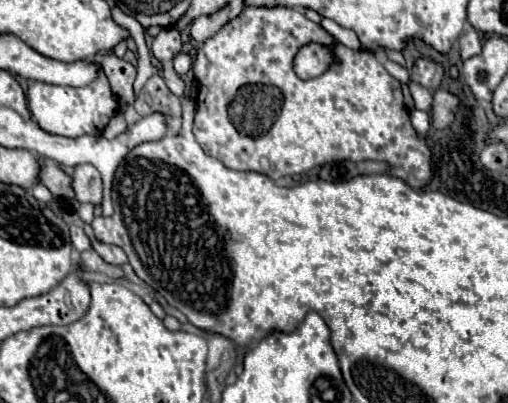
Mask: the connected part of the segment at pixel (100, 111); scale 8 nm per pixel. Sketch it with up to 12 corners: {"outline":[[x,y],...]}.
{"outline":[[103,69],[85,87],[31,81],[43,131],[101,135],[119,111]]}

